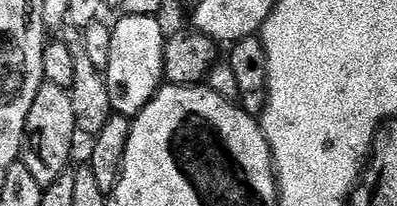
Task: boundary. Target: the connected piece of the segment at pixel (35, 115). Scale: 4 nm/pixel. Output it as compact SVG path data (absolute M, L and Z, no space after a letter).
M45 82L37 94L37 102L33 102L33 110L29 110L27 142L23 145L21 157L22 164L29 166L29 174L33 174L34 180L45 190L52 188L62 176L68 175L72 167L71 151L75 148L75 138L77 131L70 91Z

